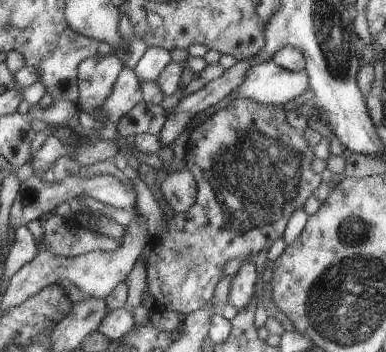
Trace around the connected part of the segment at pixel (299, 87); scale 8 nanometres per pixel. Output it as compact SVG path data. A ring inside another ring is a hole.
M273 60L256 63L246 73L244 83L228 95L232 98L230 104L235 104L238 99L252 99L260 104L283 105L310 88L307 69L290 71Z

